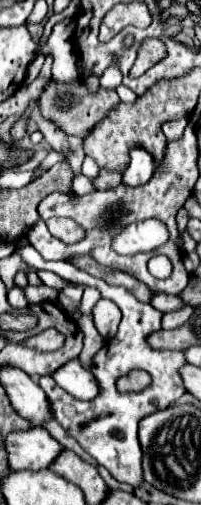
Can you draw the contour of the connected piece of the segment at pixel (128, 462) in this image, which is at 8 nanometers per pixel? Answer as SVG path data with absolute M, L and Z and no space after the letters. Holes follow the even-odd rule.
M31 244L23 248L16 248L22 259L30 266L39 270L51 270L59 274L61 278L69 280L71 284L81 284L81 286L95 286L103 298L113 300L119 310L123 312L123 320L119 324L117 334L105 342L105 346L91 358L91 368L89 372L95 376L99 382L99 394L89 400L77 400L69 396L67 392L59 390L55 380L51 376L41 376L39 386L47 394L47 400L51 404L53 418L67 430L69 436L73 436L81 448L97 460L99 466L105 466L111 476L119 482L127 482L133 488L137 488L143 482L143 472L141 472L141 448L139 448L139 438L137 438L137 424L141 418L149 416L151 412L163 410L171 406L177 398L185 394L183 380L179 376L179 368L185 364L183 352L177 350L155 350L147 344L147 336L161 330L161 312L157 312L153 306L139 302L121 286L111 286L101 278L93 278L91 274L67 264L67 262L45 262L40 254ZM131 370L145 370L151 376L149 388L143 388L141 392L133 394L121 394L117 390L117 378L127 376Z

